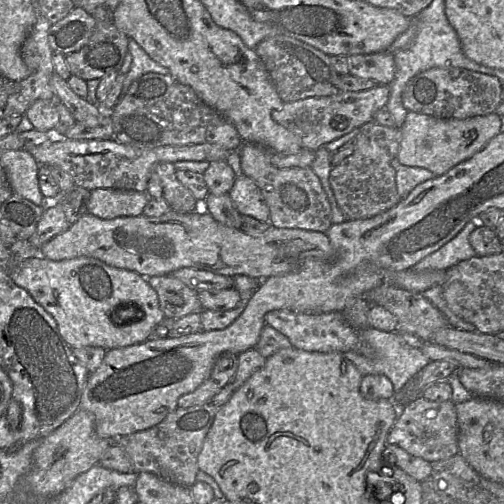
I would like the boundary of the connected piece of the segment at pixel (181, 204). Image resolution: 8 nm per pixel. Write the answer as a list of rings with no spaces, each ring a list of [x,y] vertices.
[[[157,163],[151,171],[146,193],[152,199],[166,201],[171,210],[178,213],[197,211],[201,203],[177,179],[175,172],[174,163]]]

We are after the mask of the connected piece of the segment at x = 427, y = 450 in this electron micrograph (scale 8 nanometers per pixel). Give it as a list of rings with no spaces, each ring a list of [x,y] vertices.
[[[422,396],[418,397],[399,410],[386,442],[431,463],[455,456],[459,453],[456,404],[452,400],[433,402]]]

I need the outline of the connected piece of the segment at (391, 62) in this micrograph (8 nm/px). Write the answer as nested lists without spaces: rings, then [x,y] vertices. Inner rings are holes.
[[[387,50],[350,56],[348,65],[350,75],[374,80],[378,85],[390,84],[396,73],[394,55]]]

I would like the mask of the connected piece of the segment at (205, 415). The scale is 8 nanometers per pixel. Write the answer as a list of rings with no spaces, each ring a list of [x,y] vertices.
[[[228,383],[204,404],[190,408],[178,407],[159,424],[143,431],[121,436],[112,444],[118,445],[125,451],[134,472],[150,472],[169,482],[190,488],[197,482],[196,477],[200,471],[198,456],[215,416],[235,391]]]

